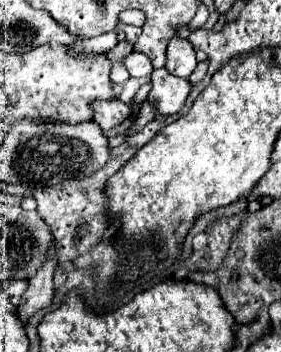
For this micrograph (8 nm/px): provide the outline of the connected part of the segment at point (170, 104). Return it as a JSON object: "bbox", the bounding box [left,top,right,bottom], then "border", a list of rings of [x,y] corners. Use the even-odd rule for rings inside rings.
{"bbox":[146,67,192,117],"border":[[[164,67],[156,69],[152,73],[150,83],[152,83],[152,89],[150,89],[146,101],[154,103],[156,113],[160,117],[168,117],[168,115],[178,113],[190,93],[190,89],[192,89],[188,79],[172,77]]]}

